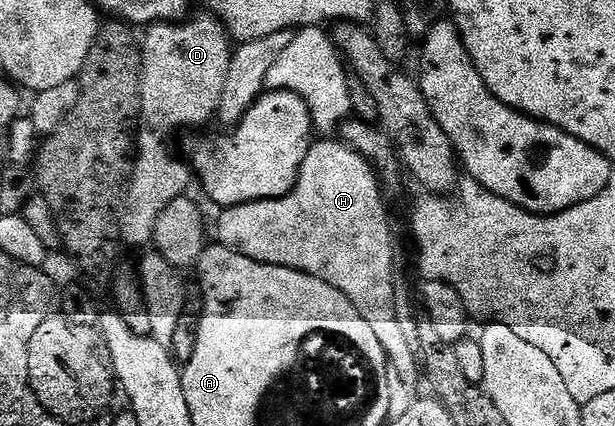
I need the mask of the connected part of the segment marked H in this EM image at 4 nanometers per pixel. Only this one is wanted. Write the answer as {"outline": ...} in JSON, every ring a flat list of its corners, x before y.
{"outline":[[317,140,312,143,310,151,307,152,297,183,294,184,294,188,289,194,283,195,282,198,259,199,256,202,243,203,241,206,224,207,220,211,221,219,217,222,217,234,221,237,218,238,220,245,231,248,243,256,254,258,256,262,265,262,269,266,286,266,292,270,301,270,305,274,310,274,327,284,331,284,331,288,346,294,352,300,353,305,360,310,367,320,367,324,371,324,375,336,379,336,379,344,383,344,383,352,393,354,393,362,397,362,397,370,401,370,401,374,413,374,413,357,418,354,418,351,415,346,409,343,409,334,405,331,400,316,397,315,397,282,393,279,393,230,389,227,389,210,385,207,385,202,387,202,387,198,383,193,378,174,368,159,341,140,335,140,335,142]]}

